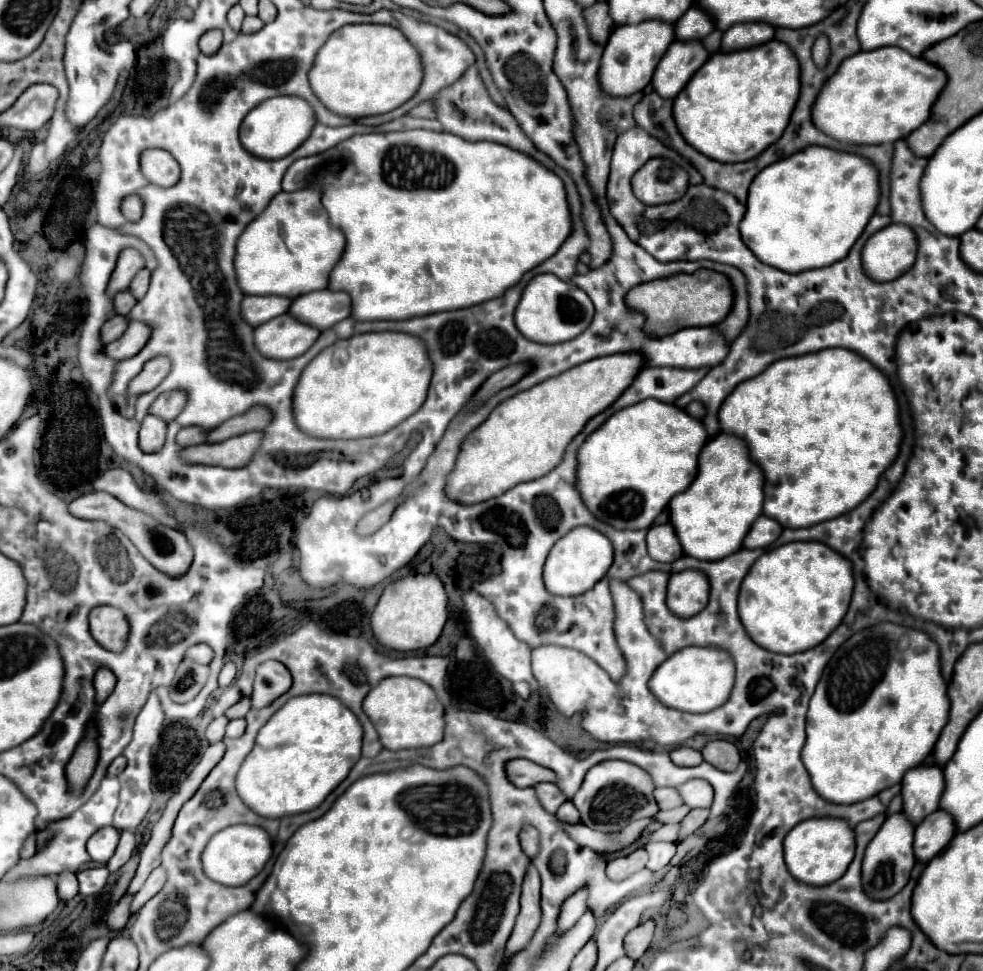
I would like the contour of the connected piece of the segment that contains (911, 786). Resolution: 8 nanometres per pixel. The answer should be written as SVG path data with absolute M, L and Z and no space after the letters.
M914 767L902 779L902 813L912 825L920 825L938 809L944 779L940 767Z

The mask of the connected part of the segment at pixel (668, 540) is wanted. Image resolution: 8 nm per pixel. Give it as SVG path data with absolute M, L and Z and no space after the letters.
M670 523L650 527L646 543L650 557L658 563L674 563L678 557L682 557L682 547Z

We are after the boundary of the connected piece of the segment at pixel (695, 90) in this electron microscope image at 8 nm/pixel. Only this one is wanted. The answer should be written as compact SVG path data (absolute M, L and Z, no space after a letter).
M772 39L770 43L762 45L762 47L752 47L752 49L742 49L742 51L732 51L730 55L726 53L714 53L694 75L692 79L686 83L686 87L676 95L674 99L674 121L676 121L676 127L680 131L680 135L684 137L686 143L690 143L690 147L694 147L696 151L700 151L702 155L714 159L714 161L720 161L720 163L742 163L742 161L750 161L754 157L758 157L766 147L770 147L772 143L776 143L776 139L782 135L782 131L786 129L786 123L790 119L790 113L794 109L794 103L798 99L798 63L794 63L794 53L784 45L784 43L778 43L776 39Z

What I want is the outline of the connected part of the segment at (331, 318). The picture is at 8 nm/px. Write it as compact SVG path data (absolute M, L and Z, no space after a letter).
M322 289L296 297L290 303L288 313L310 327L324 331L334 323L350 317L350 303L346 293L332 293L328 289Z

